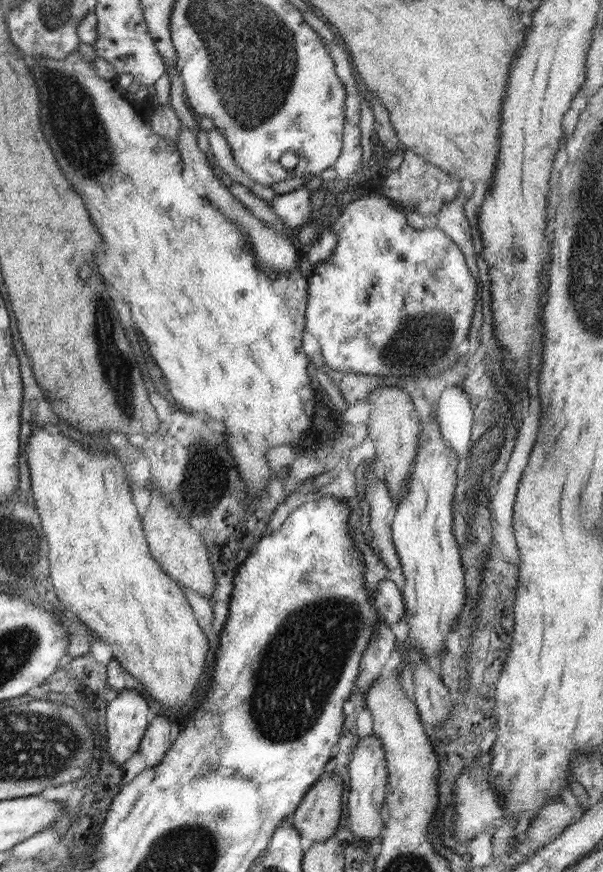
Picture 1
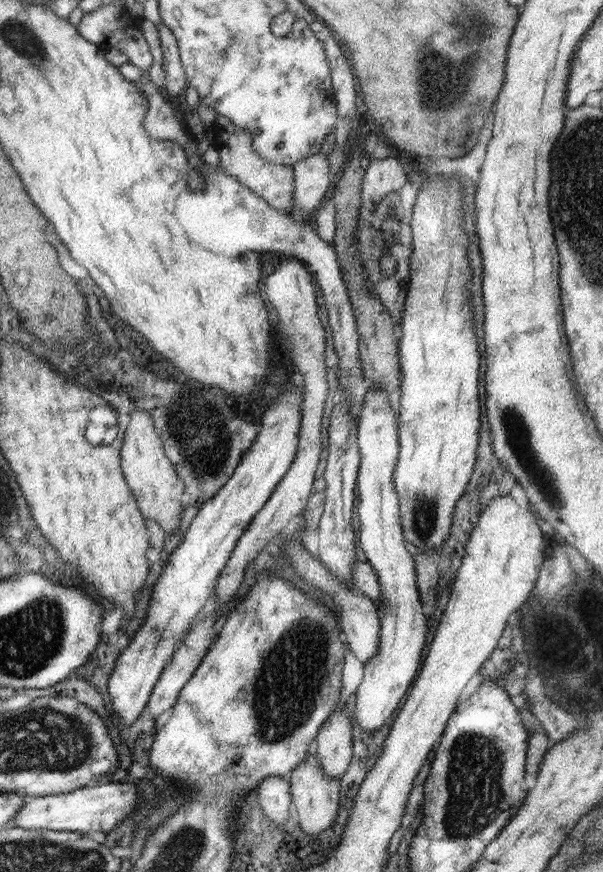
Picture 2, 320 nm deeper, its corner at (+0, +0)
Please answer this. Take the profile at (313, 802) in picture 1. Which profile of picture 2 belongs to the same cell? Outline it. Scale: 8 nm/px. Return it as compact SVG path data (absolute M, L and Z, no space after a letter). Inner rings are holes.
M341 701L340 703L341 705L334 710L334 714L321 725L313 745L313 751L317 756L320 766L332 778L339 778L339 776L342 776L347 771L353 753L353 724L350 722L348 712L346 712L346 706Z

